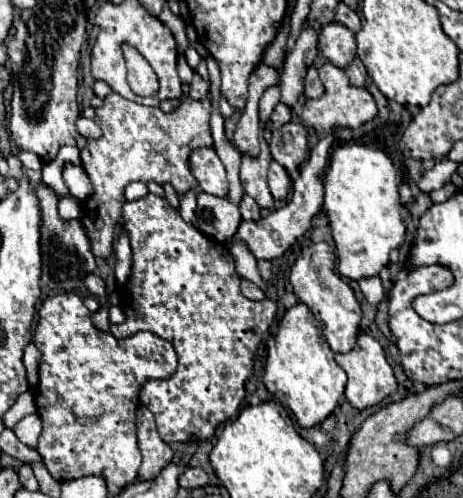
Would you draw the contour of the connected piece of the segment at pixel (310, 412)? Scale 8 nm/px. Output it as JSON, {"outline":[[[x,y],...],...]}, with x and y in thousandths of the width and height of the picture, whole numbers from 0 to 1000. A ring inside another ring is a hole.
{"outline":[[[650,606],[624,618],[603,651],[594,691],[577,707],[568,767],[607,811],[629,819],[650,859],[689,855],[711,831],[719,831],[732,803],[741,799],[749,751],[719,723],[719,715],[724,707],[698,679],[698,655],[672,631],[672,622]]]}

